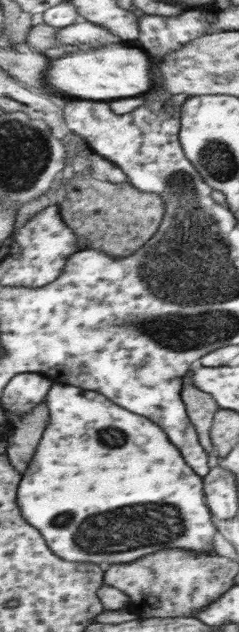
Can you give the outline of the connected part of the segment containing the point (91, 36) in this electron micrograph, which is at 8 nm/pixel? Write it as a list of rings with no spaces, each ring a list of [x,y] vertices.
[[[81,19],[79,22],[60,29],[57,34],[58,42],[64,44],[122,44],[126,46],[139,46],[138,42],[125,41],[112,33],[108,27],[98,25],[92,21]]]

